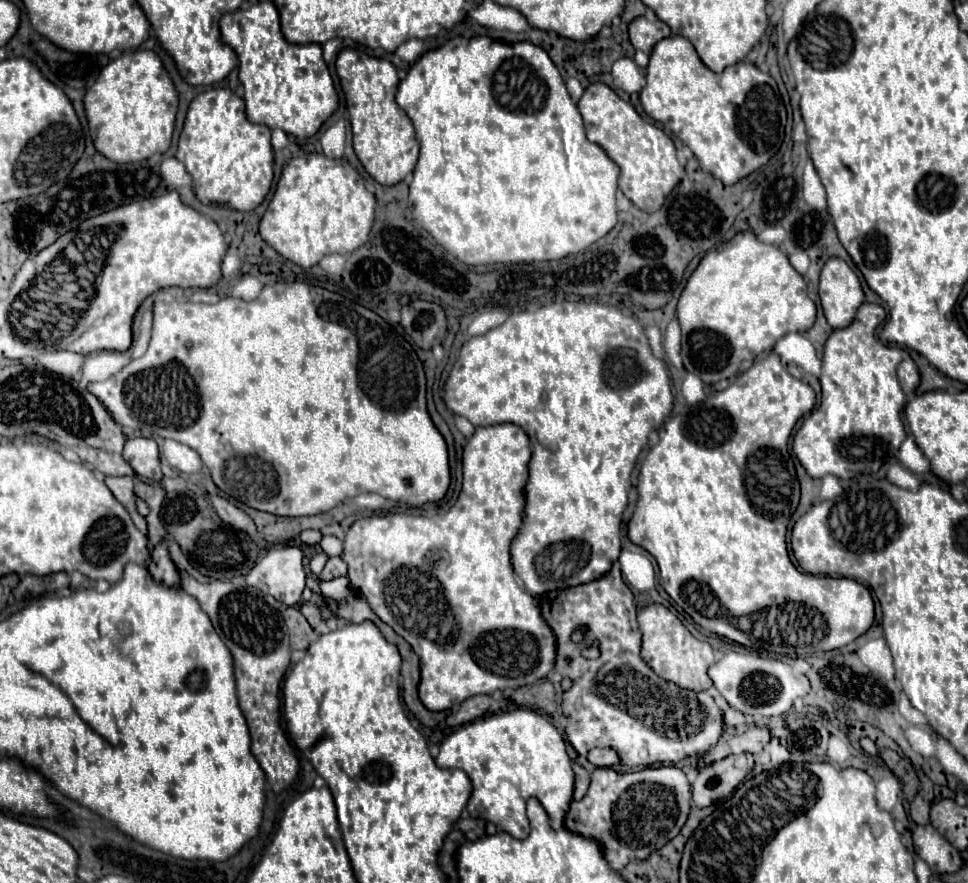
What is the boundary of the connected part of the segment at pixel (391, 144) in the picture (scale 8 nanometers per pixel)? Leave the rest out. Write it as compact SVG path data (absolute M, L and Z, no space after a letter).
M342 49L335 62L353 128L353 148L365 170L383 186L399 184L413 172L419 156L419 142L407 114L397 106L395 92L399 84L397 70L383 58L373 58L356 49Z

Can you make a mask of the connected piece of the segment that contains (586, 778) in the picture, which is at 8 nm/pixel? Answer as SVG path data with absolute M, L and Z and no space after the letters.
M573 762L573 772L575 772L575 794L573 794L573 798L581 800L585 796L585 792L587 792L587 786L591 784L591 776L577 762Z

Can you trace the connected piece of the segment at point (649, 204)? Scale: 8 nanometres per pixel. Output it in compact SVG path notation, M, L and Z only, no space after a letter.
M601 82L591 84L585 90L583 98L577 102L577 108L583 116L587 138L599 144L621 168L619 190L637 208L645 212L657 212L663 206L667 194L681 182L681 176L685 174L683 166L677 162L675 146L669 136L661 128L645 122L629 102L621 100L609 86Z

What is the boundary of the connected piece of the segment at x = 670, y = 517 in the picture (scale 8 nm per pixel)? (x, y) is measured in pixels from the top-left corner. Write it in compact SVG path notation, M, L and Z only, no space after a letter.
M771 352L765 360L755 360L755 364L741 374L729 388L721 392L713 392L705 402L687 408L681 414L675 414L669 418L669 422L663 424L659 430L659 442L649 450L641 464L641 474L639 474L639 500L637 500L637 510L633 512L629 520L629 540L641 548L645 548L659 564L661 572L661 586L663 590L701 626L707 628L709 632L715 632L719 636L725 636L733 642L739 642L743 646L749 646L753 650L767 650L767 652L777 652L781 656L797 656L805 658L815 652L827 652L827 650L837 650L847 644L851 644L855 638L865 634L869 626L873 624L875 612L873 612L873 598L871 592L859 584L857 580L851 578L831 578L831 576L811 576L799 572L789 554L787 554L787 544L785 544L785 534L787 534L787 524L799 504L799 482L795 476L795 468L791 462L789 454L789 436L801 416L811 412L815 406L815 390L793 378L785 366L781 364L781 358Z

